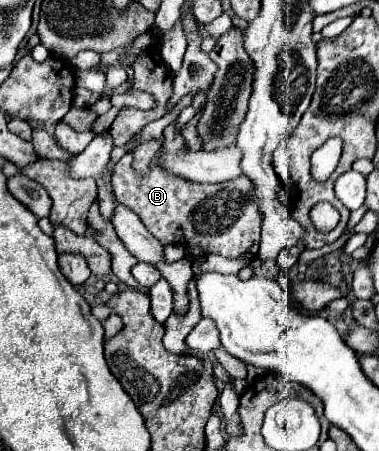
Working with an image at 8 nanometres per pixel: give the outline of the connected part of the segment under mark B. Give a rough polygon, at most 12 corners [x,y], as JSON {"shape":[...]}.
{"shape":[[129,153],[113,193],[163,245],[205,235],[229,259],[259,251],[247,177],[203,185]]}

